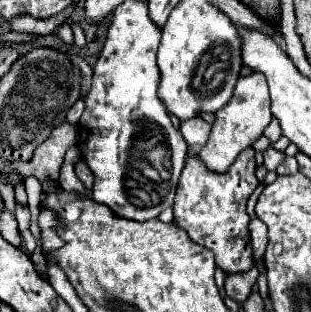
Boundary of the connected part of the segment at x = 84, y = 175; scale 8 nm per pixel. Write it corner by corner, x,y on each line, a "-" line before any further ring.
78,160
76,162
76,166
74,166
74,170
76,170
76,174
78,174
78,178
86,184
86,188
92,188
92,182
94,182
94,176
92,176
92,172
90,172
90,168
84,164
84,160

